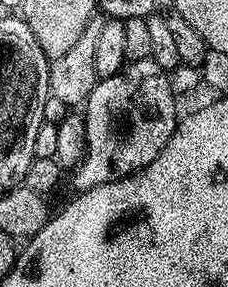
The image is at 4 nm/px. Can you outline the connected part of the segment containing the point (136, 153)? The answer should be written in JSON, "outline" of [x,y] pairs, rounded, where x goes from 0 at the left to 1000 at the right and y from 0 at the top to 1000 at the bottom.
{"outline":[[[570,213],[535,223],[518,254],[482,268],[447,265],[399,317],[390,348],[364,380],[373,453],[390,488],[390,523],[346,582],[360,662],[399,659],[474,631],[531,631],[544,617],[588,613],[627,582],[667,578],[697,526],[750,484],[785,418],[785,352],[759,341],[759,310],[741,300],[746,258],[697,220],[649,213]]]}

